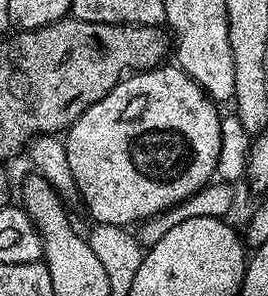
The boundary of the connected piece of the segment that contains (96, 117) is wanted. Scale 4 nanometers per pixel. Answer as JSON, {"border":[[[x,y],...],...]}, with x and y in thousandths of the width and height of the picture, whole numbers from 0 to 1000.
{"border":[[[657,220],[567,226],[556,240],[470,253],[399,328],[354,341],[239,459],[250,557],[280,598],[280,625],[295,625],[313,709],[332,709],[343,750],[481,774],[631,713],[776,622],[806,595],[821,517],[832,389],[810,375],[821,375],[813,351]]]}

